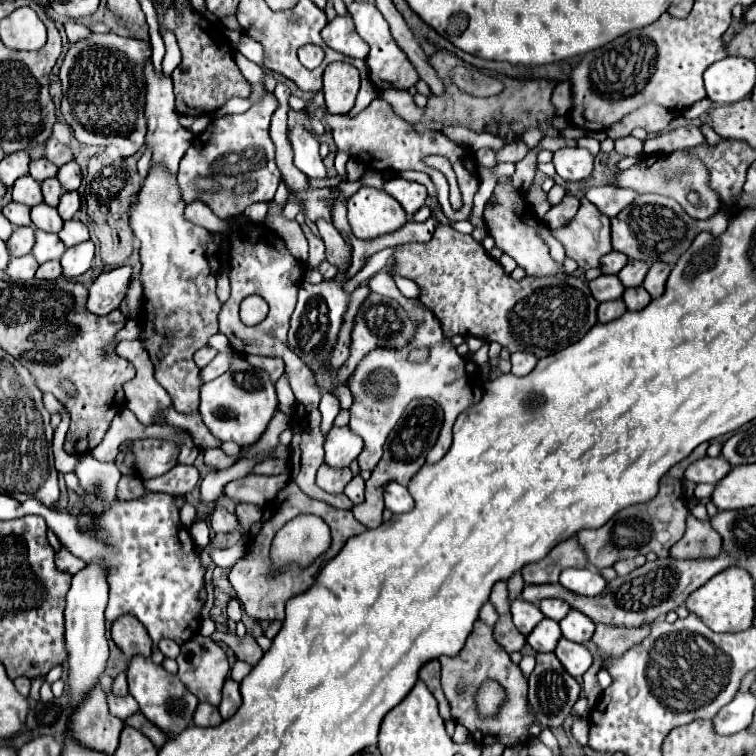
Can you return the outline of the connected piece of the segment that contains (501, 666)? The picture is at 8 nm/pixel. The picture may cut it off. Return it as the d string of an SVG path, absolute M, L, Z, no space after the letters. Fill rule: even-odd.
M477 620L473 626L473 632L467 636L465 646L457 656L441 656L441 688L445 692L445 698L451 706L451 716L455 722L463 724L471 732L471 740L479 746L487 746L493 742L501 742L503 746L515 746L525 744L529 740L527 726L533 724L533 718L527 712L527 680L523 678L519 666L515 666L509 658L509 654L495 642L493 628L485 622ZM495 680L505 690L505 702L493 716L481 716L477 712L475 694L483 686L483 682ZM457 686L463 686L465 692L457 694Z

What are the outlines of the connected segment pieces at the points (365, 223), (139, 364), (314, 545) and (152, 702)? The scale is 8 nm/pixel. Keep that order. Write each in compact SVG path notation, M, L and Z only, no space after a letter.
M367 186L347 200L347 218L359 240L385 236L407 224L407 214L395 198Z
M123 340L117 344L117 354L123 356L125 360L129 360L137 370L135 378L123 386L123 390L127 394L125 396L127 408L145 426L161 424L163 422L161 414L163 414L163 410L171 408L171 398L169 398L167 390L163 390L163 386L155 380L153 362L151 362L147 350L143 348L143 344L139 340L135 340L135 342Z
M301 514L283 526L271 546L273 568L277 570L285 562L297 562L301 566L311 564L331 544L329 526L323 518Z
M133 656L127 668L127 680L129 680L129 694L139 702L141 714L147 720L151 720L157 728L161 728L169 736L175 736L183 732L187 726L191 726L191 718L197 708L197 696L191 694L175 674L169 674L163 666L155 664L151 658Z

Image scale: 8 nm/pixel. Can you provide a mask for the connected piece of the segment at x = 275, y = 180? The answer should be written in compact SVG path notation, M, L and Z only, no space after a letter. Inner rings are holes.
M271 94L265 100L253 104L243 114L229 114L223 118L215 118L209 124L209 128L193 140L191 148L185 152L179 164L177 180L179 180L183 200L187 202L187 182L193 182L193 178L205 176L205 178L213 178L219 184L219 192L215 194L199 192L199 198L213 210L213 214L217 214L223 220L229 220L235 214L241 214L247 206L255 202L271 202L281 182L281 172L275 166L275 144L271 142L271 136L269 136L269 122L273 112L275 112L275 96ZM237 174L251 176L257 182L255 192L245 196L235 196L233 186L237 182L235 178Z

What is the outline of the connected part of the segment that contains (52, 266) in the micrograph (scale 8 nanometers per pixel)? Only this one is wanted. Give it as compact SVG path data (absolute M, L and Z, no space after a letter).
M57 260L41 264L37 270L37 278L41 278L41 280L57 280L61 274L63 274L63 268Z

